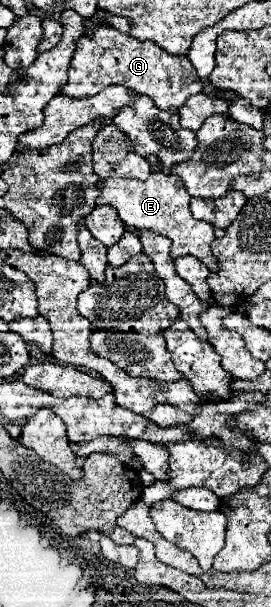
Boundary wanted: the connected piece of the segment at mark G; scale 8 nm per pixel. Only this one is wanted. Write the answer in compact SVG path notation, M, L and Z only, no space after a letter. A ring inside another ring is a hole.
M100 24L92 30L92 36L82 34L76 42L76 52L68 70L68 82L60 92L66 96L86 98L102 92L110 84L122 84L138 94L150 96L154 104L166 112L178 112L188 96L204 90L204 82L196 76L188 56L168 54L152 42L140 42L112 26Z

